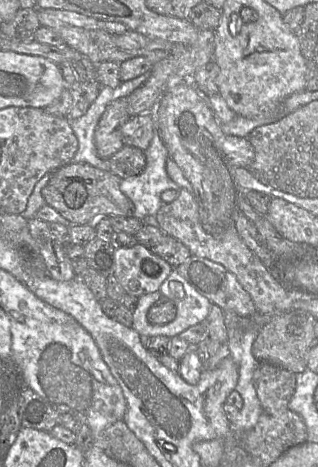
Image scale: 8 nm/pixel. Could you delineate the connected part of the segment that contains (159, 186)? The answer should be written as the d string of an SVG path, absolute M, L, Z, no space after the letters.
M159 130L154 135L149 147L144 150L146 166L138 176L121 180L120 190L133 203L133 216L143 220L148 216L156 216L163 205L161 194L166 190L181 189L167 174L166 161L169 157Z

